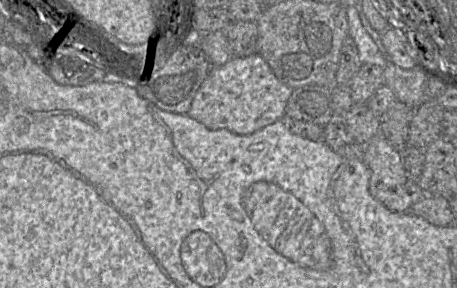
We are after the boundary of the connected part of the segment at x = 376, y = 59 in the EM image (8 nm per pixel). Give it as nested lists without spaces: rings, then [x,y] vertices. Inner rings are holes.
[[[357,6],[346,8],[348,20],[348,35],[351,37],[358,50],[358,55],[362,64],[375,64],[385,67],[387,64],[387,55],[385,49],[379,49],[375,40],[368,34],[363,27]]]

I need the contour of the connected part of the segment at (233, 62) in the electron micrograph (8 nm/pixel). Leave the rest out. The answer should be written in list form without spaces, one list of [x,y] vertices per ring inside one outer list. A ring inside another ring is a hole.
[[[260,54],[232,57],[221,66],[212,66],[186,114],[211,130],[224,128],[239,135],[252,134],[286,119],[286,105],[293,90],[276,77]]]

